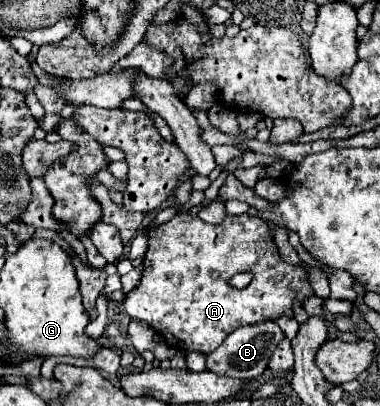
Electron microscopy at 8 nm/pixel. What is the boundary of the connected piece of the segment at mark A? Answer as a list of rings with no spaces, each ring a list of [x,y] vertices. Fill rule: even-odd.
[[[188,211],[176,213],[170,221],[150,231],[148,251],[144,257],[142,279],[136,289],[132,289],[122,307],[132,319],[142,319],[152,325],[152,329],[174,349],[178,351],[200,351],[212,353],[222,345],[222,341],[238,327],[252,325],[262,319],[278,319],[280,315],[292,315],[292,299],[310,297],[310,281],[302,267],[288,265],[280,259],[278,247],[272,239],[268,225],[250,215],[226,215],[226,219],[218,225],[204,223],[196,215]],[[240,271],[250,271],[254,275],[252,283],[238,291],[228,285],[228,279]]]

